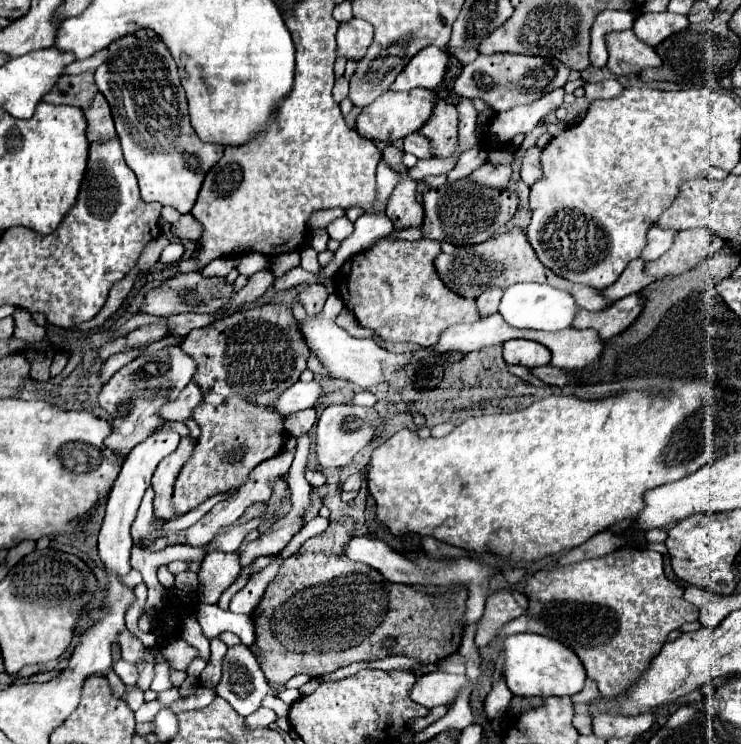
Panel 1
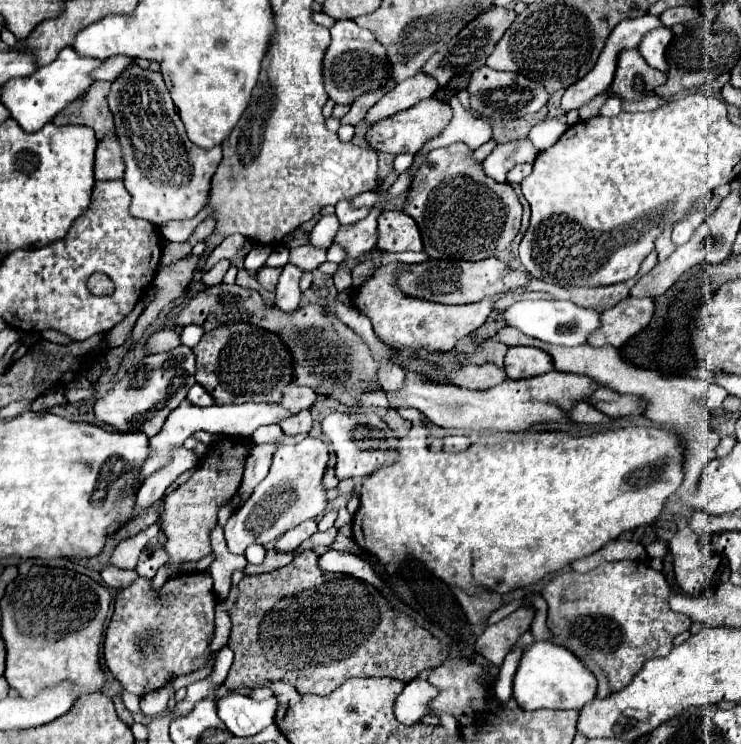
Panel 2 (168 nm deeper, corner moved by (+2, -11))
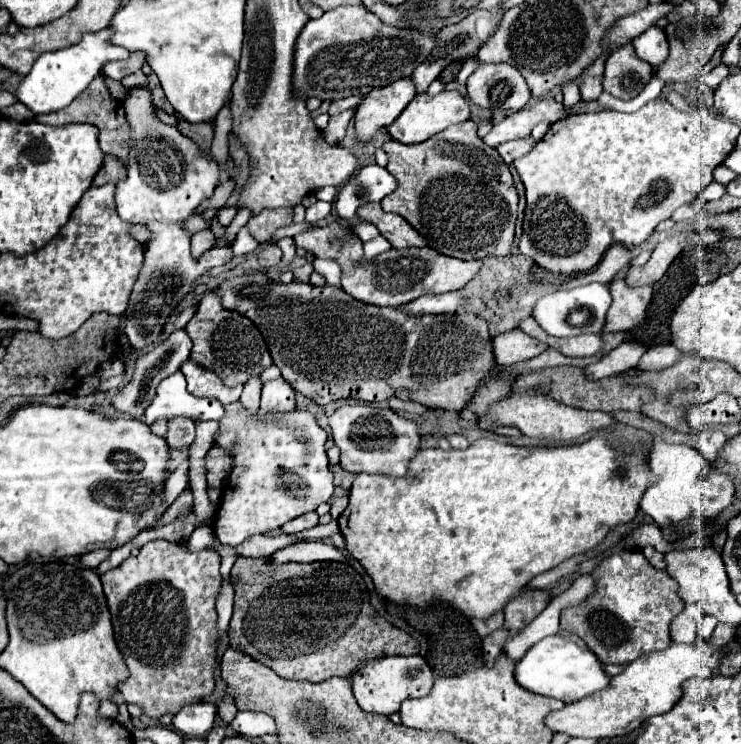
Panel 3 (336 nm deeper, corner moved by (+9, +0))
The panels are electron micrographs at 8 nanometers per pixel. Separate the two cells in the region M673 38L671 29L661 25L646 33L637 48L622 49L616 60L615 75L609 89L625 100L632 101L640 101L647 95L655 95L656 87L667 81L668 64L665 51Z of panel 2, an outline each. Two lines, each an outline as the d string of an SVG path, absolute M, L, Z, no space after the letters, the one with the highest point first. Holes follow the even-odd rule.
M661 25L653 31L646 33L642 37L642 40L640 40L637 48L650 67L659 71L668 72L665 51L667 51L667 45L671 43L673 38L674 35L671 29L665 27L665 25Z
M638 48L622 49L616 60L615 75L609 89L625 100L640 101L647 95L655 95L656 87L667 81L667 72L653 69L644 60Z

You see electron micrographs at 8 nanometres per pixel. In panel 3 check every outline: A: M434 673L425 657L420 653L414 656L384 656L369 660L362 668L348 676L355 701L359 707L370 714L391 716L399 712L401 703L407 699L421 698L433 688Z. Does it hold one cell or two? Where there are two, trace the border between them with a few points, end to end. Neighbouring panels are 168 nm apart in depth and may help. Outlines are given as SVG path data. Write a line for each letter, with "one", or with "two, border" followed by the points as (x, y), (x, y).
A: one

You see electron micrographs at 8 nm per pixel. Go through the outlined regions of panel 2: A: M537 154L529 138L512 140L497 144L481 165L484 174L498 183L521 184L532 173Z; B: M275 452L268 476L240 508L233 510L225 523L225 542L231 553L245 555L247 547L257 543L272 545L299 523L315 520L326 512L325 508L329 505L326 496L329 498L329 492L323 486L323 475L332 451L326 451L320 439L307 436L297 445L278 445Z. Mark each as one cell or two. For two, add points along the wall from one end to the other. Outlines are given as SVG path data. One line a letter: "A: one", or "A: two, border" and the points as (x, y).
A: two, border (532, 164), (530, 162), (517, 163), (506, 174), (507, 181)
B: one

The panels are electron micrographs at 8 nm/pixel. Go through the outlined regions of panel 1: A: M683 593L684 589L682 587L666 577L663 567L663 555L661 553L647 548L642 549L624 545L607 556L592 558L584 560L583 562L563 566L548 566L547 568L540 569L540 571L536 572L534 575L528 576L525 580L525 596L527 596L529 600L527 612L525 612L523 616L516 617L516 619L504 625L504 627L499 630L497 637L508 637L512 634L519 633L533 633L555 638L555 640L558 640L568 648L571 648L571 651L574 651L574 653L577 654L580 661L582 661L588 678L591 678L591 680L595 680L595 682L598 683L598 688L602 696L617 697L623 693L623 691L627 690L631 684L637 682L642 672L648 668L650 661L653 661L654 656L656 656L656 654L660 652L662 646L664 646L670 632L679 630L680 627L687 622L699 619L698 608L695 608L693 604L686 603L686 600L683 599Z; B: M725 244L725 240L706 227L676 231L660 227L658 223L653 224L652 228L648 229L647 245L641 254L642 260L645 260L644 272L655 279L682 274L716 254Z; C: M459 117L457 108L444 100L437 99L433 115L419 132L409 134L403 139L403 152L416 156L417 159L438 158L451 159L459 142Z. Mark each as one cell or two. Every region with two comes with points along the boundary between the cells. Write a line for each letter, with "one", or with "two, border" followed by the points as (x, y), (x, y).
A: one
B: two, border (677, 231), (671, 245), (663, 253), (655, 259), (645, 262)
C: two, border (418, 132), (428, 140), (430, 152), (433, 156)

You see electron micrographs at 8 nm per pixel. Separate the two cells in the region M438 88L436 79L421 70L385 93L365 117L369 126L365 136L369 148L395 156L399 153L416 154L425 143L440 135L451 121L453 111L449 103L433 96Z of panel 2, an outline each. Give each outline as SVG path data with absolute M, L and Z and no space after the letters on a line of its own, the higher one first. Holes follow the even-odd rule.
M423 70L418 71L413 77L408 77L402 82L398 82L394 89L385 93L377 103L368 110L365 117L365 123L368 126L381 119L386 119L399 111L408 110L416 106L423 99L432 97L439 84L435 78Z
M434 96L423 99L420 103L408 110L399 111L386 119L372 123L368 127L365 139L369 148L374 151L399 155L399 153L416 154L423 145L433 137L437 137L447 127L453 115L449 103L439 101Z

